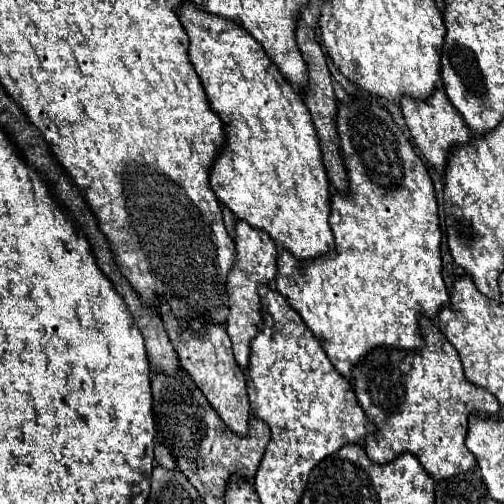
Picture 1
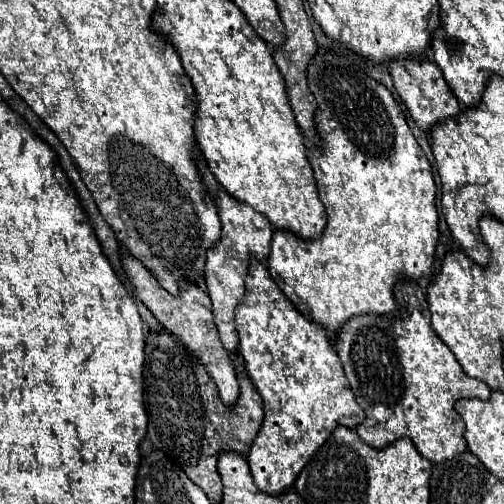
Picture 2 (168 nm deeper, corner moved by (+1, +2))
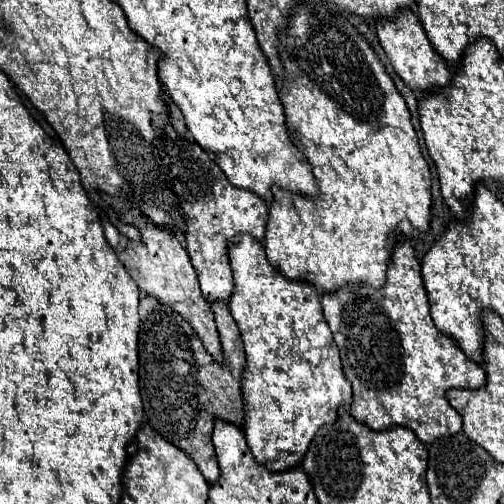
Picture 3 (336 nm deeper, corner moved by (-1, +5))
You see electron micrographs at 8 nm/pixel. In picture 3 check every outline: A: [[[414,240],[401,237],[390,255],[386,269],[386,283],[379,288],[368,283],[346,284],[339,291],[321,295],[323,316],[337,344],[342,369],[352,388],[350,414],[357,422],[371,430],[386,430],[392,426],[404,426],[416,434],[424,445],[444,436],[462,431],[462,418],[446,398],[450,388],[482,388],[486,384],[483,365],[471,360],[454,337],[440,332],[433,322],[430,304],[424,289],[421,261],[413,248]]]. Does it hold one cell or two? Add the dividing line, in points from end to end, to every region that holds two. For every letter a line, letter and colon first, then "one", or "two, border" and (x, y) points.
A: one

